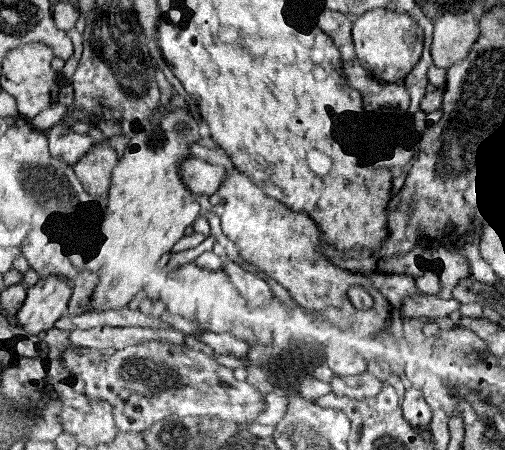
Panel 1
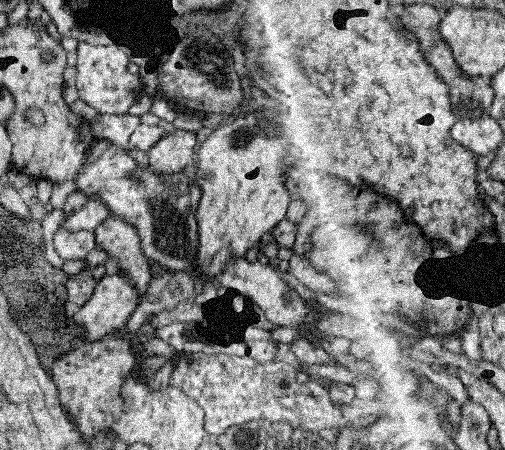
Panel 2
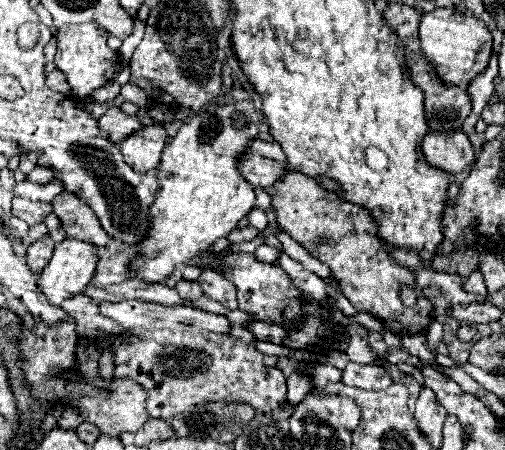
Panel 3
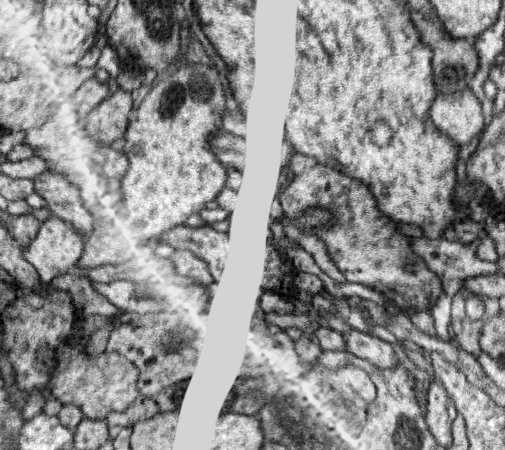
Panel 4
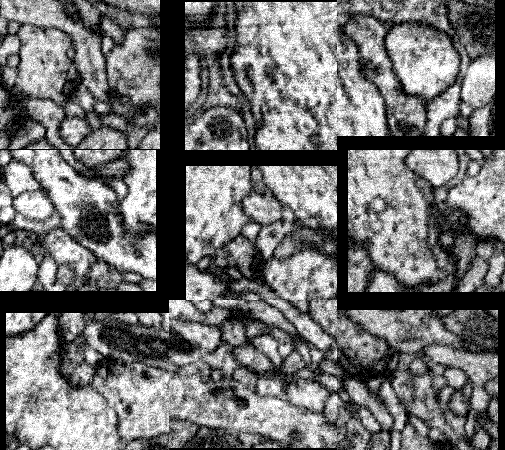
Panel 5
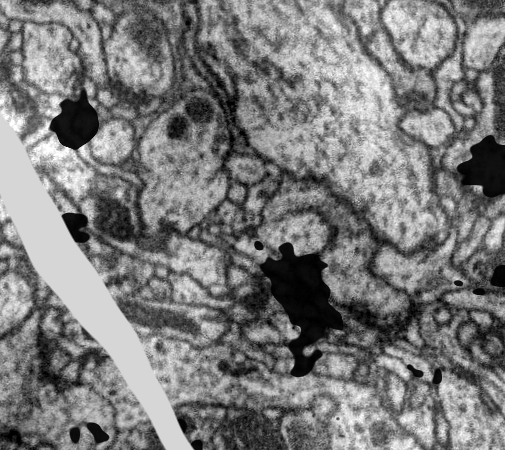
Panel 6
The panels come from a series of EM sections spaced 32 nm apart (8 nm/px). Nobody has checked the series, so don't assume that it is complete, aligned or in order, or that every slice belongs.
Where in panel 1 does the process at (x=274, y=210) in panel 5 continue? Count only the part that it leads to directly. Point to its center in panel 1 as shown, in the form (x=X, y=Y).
(x=202, y=178)

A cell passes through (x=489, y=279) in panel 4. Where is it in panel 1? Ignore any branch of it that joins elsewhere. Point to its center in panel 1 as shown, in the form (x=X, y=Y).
(x=417, y=307)

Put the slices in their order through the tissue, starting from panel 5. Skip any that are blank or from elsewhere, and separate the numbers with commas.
5, 6, 2, 4, 3, 1

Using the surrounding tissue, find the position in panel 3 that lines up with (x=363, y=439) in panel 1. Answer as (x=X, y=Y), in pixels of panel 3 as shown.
(x=370, y=431)

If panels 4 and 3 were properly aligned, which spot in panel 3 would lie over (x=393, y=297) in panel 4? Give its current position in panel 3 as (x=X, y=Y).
(x=391, y=326)

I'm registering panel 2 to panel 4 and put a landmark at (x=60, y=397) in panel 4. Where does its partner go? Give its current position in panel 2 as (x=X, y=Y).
(x=128, y=434)

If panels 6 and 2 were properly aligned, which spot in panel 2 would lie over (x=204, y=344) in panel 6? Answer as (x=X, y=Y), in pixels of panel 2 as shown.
(x=265, y=363)

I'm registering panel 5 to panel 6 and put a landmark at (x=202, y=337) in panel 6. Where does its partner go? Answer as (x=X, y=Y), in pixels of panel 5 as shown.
(x=185, y=351)

